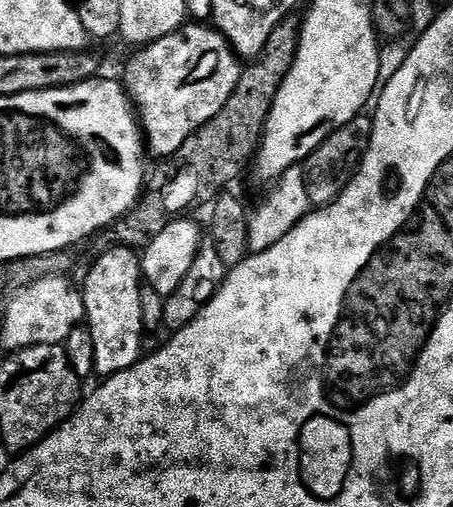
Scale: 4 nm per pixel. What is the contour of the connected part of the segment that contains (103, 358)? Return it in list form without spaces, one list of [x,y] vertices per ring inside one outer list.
[[[105,247],[105,252],[92,264],[88,277],[82,283],[84,293],[84,319],[90,334],[94,334],[94,366],[95,375],[107,378],[134,366],[141,359],[139,346],[142,344],[142,336],[146,331],[142,322],[142,260],[135,248]]]

